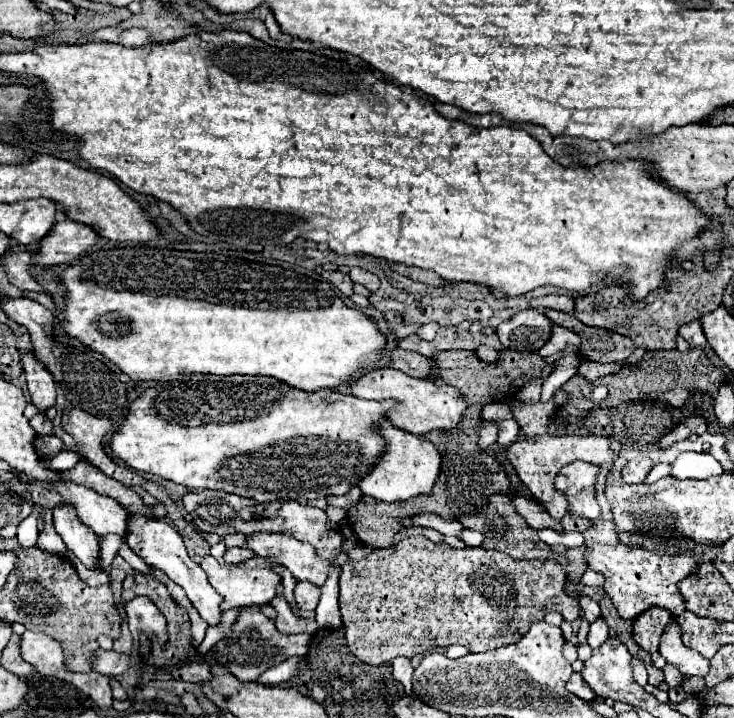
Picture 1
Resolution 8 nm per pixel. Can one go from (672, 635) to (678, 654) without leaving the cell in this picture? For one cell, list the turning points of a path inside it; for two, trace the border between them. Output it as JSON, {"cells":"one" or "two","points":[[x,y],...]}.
{"cells":"one","points":[[676,645]]}

